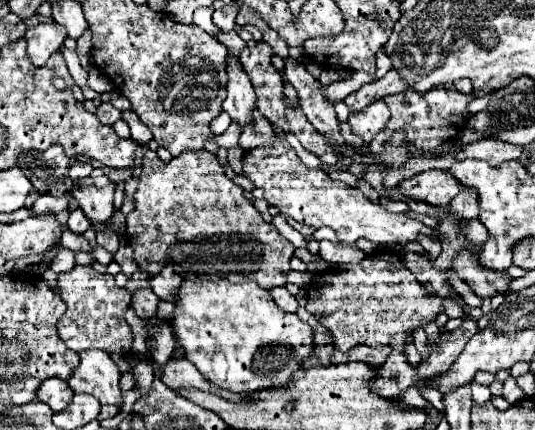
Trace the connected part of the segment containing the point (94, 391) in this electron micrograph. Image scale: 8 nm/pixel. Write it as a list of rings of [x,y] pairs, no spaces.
[[[85,350],[79,354],[81,364],[75,368],[75,374],[69,380],[69,386],[75,394],[91,394],[101,404],[123,404],[121,398],[121,370],[103,350]]]

